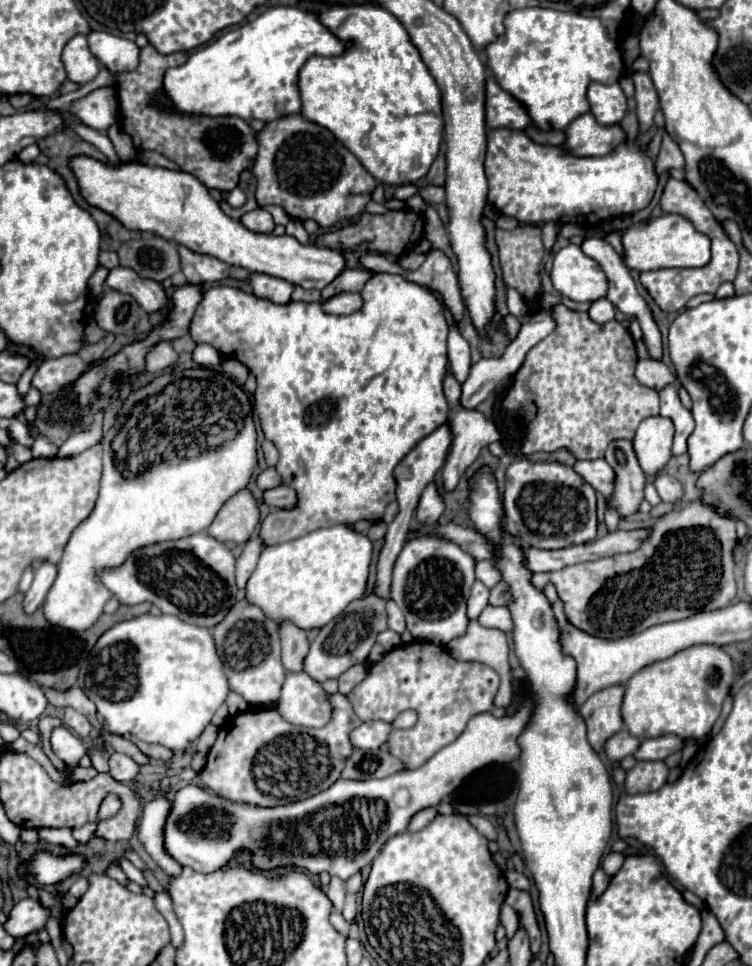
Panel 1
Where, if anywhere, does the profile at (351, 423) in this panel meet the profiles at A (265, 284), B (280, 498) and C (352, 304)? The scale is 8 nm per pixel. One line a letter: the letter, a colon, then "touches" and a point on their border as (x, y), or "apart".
A: touches (270, 299)
B: touches (297, 499)
C: touches (342, 314)

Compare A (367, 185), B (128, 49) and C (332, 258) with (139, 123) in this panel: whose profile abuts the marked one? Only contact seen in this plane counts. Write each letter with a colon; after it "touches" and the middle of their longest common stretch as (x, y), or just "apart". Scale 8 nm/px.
A: touches (257, 150)
B: touches (135, 67)
C: touches (195, 178)

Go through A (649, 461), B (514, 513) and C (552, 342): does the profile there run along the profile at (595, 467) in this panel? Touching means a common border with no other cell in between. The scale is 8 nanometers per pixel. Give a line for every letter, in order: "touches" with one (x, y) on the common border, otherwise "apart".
A: apart
B: touches (584, 478)
C: touches (591, 459)

